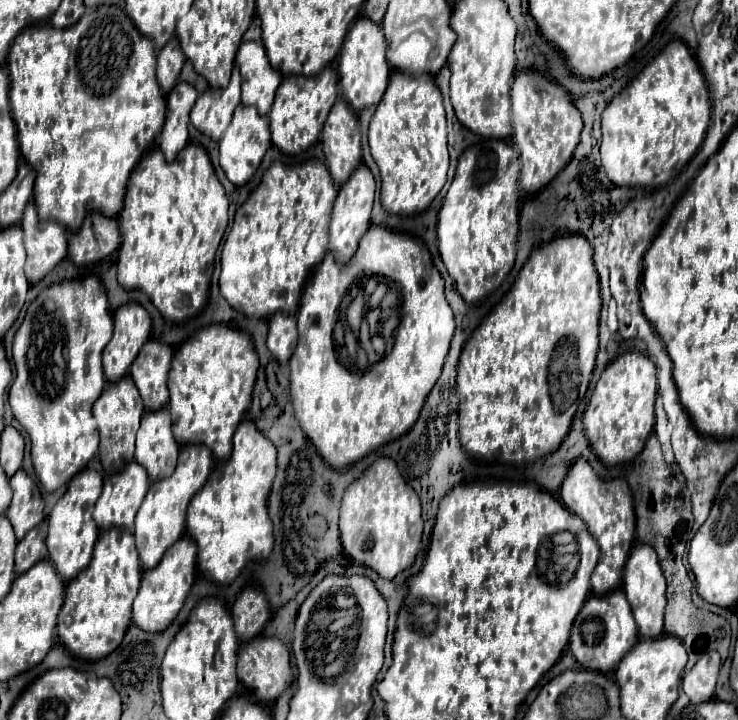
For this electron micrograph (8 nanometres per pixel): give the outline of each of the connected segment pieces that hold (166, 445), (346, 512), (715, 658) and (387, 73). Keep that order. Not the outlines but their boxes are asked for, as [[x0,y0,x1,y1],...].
[[135,407,179,481],[339,457,423,579],[681,651,721,703],[339,17,391,113]]

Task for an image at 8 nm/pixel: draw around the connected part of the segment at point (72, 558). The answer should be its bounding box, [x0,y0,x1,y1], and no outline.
[47,469,103,581]

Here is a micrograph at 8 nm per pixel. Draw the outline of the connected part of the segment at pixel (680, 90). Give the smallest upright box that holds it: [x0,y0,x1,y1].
[601,41,711,187]

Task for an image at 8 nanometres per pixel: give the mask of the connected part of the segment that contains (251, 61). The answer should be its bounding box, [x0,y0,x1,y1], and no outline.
[235,43,281,115]

